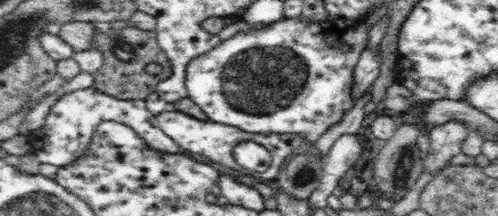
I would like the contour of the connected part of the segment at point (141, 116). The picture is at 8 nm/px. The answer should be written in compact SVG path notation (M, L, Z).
M94 85L58 98L56 104L50 108L45 124L27 135L33 153L44 164L58 167L70 166L87 150L92 133L100 122L120 122L132 128L136 134L152 149L166 154L186 154L186 149L176 144L172 138L160 130L157 116L148 111L146 101L142 99L118 99L104 92L100 92Z

